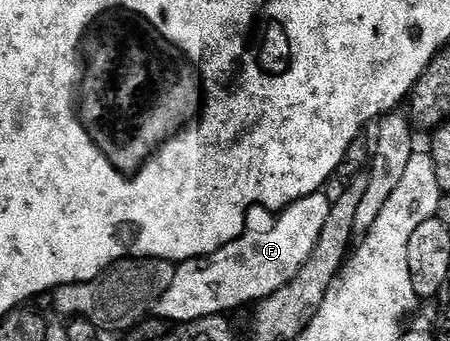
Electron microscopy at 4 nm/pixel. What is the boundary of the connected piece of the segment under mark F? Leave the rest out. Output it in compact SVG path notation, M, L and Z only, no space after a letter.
M323 192L310 194L290 202L276 214L261 206L252 206L240 238L205 258L191 258L176 265L173 284L169 284L169 292L159 301L158 317L178 324L201 316L227 314L246 302L258 304L277 292L277 288L289 284L289 280L301 272L305 260L313 256L317 236L321 236L321 228L325 228L325 220L329 220L332 199L325 195Z

